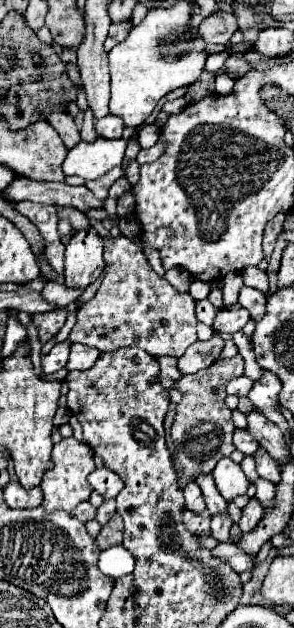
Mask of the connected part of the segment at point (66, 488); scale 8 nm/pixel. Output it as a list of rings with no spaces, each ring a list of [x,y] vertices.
[[[68,437],[52,447],[52,463],[54,463],[54,467],[44,473],[42,483],[40,483],[40,487],[44,491],[42,507],[46,509],[46,513],[52,513],[56,509],[72,511],[80,501],[86,501],[92,493],[92,487],[88,485],[86,477],[96,469],[94,453],[86,443],[80,443],[74,437]]]

